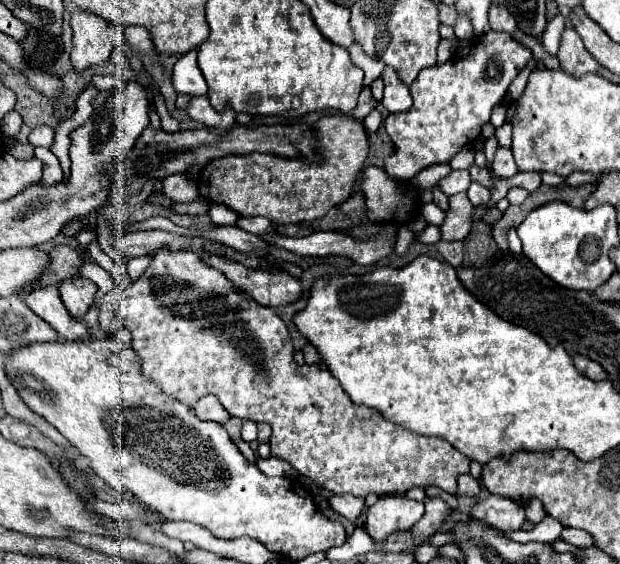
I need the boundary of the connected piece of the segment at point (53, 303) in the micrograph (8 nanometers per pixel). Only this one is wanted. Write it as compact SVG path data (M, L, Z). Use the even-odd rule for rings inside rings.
M44 286L24 296L34 314L38 314L44 322L48 322L64 340L92 340L92 336L84 336L84 328L72 328L72 316L60 300L58 286Z

